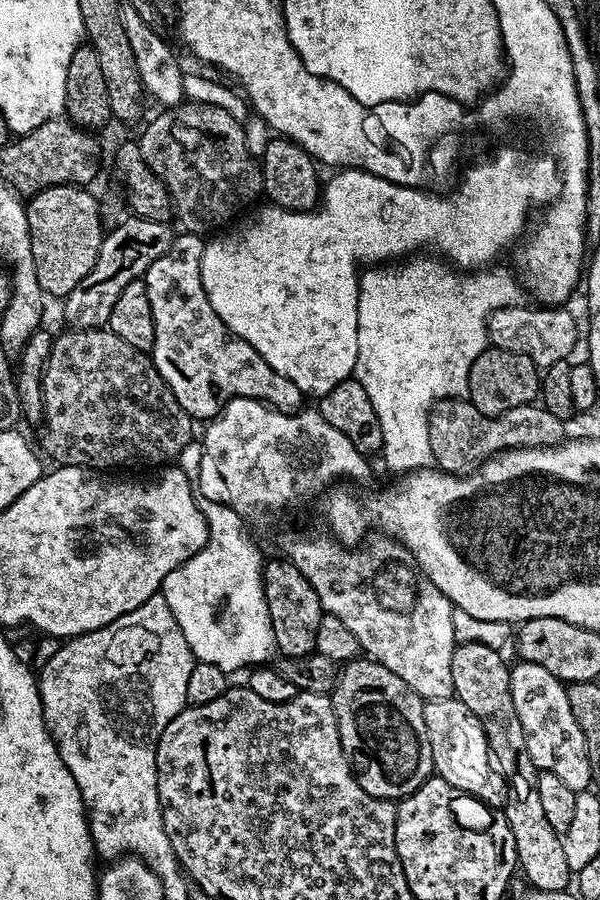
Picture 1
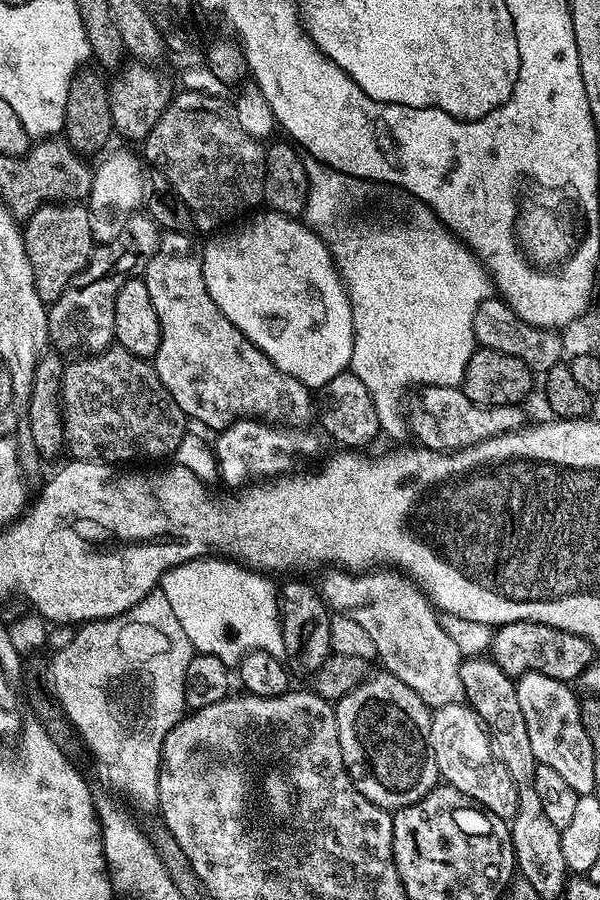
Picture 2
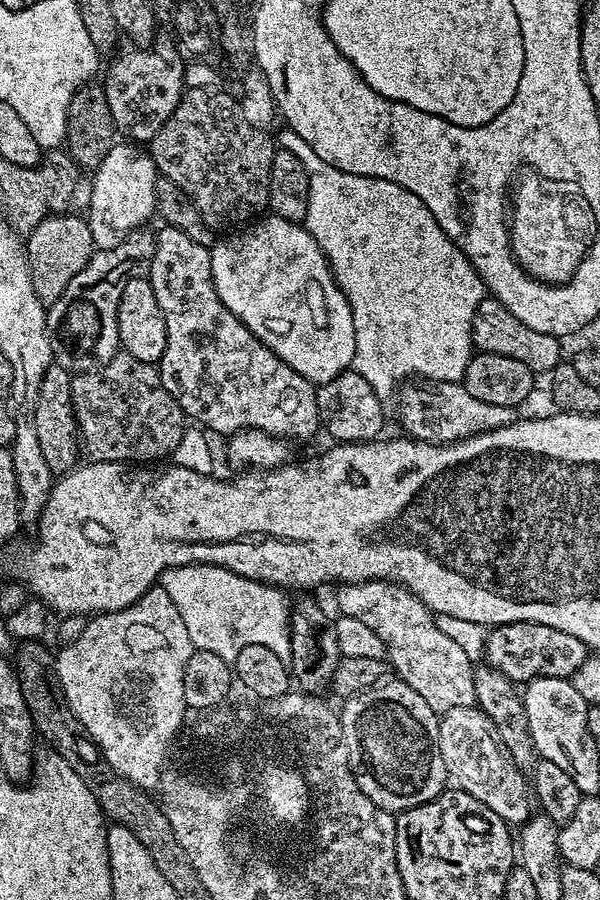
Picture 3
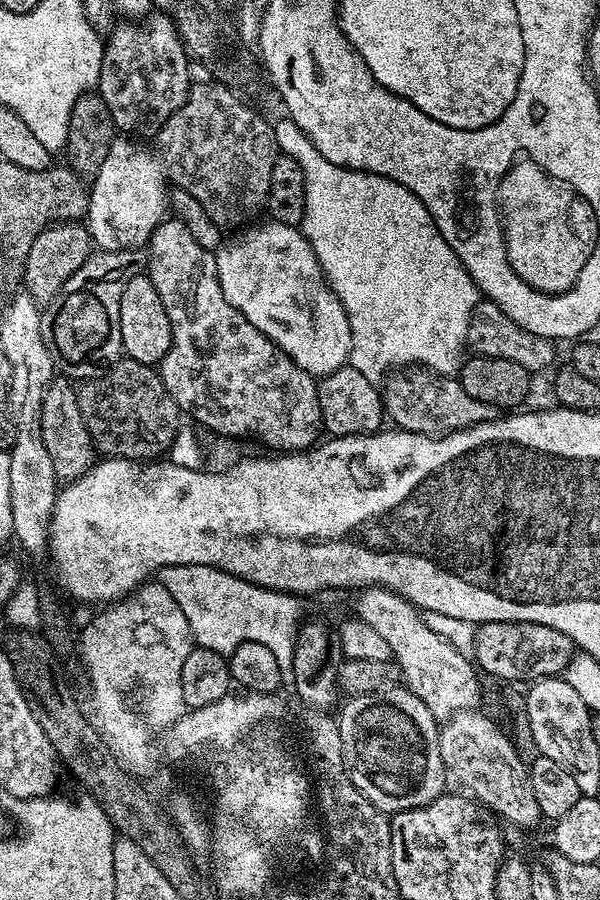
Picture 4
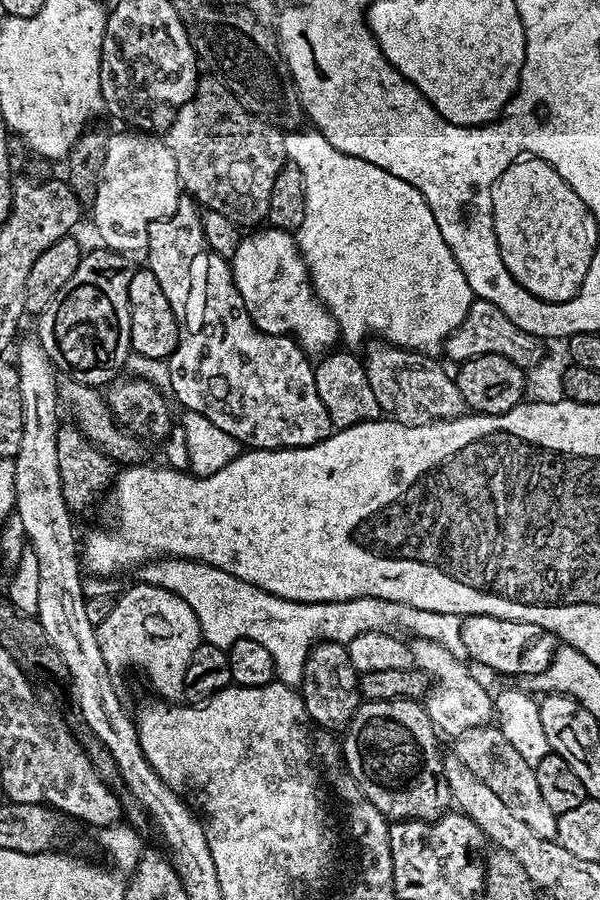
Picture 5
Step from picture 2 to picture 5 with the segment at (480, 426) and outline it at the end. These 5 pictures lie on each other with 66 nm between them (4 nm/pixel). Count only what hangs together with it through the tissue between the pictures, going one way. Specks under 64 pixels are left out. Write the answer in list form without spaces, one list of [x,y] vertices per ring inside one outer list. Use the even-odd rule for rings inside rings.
[[[376,338],[363,349],[362,359],[370,386],[374,389],[374,398],[378,398],[378,406],[385,417],[403,424],[430,424],[433,420],[453,420],[456,416],[465,415],[466,405],[455,379],[436,361],[435,355],[411,352],[408,348]]]

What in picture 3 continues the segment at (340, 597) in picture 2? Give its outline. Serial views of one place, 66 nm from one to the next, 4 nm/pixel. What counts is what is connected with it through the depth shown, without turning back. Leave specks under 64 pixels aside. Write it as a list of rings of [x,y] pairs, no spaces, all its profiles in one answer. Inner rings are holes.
[[[367,580],[337,587],[336,604],[343,615],[364,622],[385,644],[386,660],[397,677],[408,683],[437,714],[476,703],[473,661],[438,630],[433,613],[409,588],[391,580]]]

